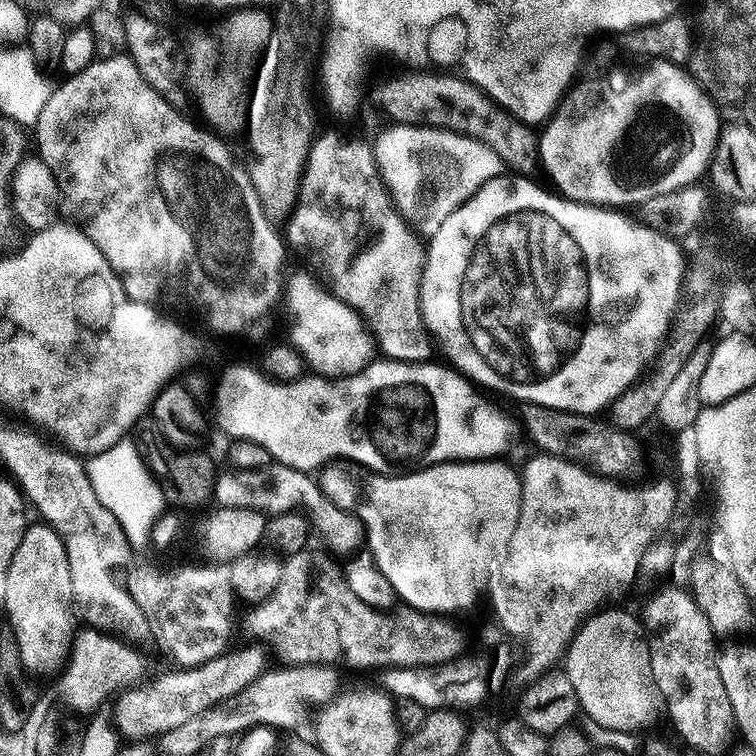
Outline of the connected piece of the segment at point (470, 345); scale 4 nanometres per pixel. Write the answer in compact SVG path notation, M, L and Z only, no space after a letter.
M501 174L495 180L486 181L465 204L450 214L450 218L446 218L446 222L442 222L442 226L438 226L438 234L427 241L424 273L420 279L420 313L424 325L438 352L445 356L443 359L481 389L493 388L504 396L537 404L537 409L551 410L556 414L573 412L576 416L592 416L595 412L603 413L641 379L640 371L644 364L651 365L656 360L682 300L686 256L681 251L681 245L671 240L671 235L648 228L640 220L624 216L628 214L623 211L577 204L556 194L547 196L528 180L507 180L506 177Z

